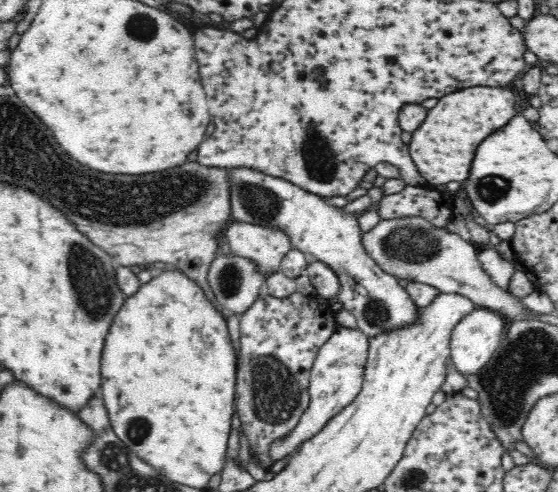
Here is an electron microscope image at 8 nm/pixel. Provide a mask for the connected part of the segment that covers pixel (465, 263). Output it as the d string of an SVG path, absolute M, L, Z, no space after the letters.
M423 217L382 219L371 231L364 233L363 246L379 268L393 277L430 285L441 294L463 294L476 306L490 309L505 318L523 320L531 317L531 310L521 302L521 298L495 285L491 276L483 270L477 258L479 247L446 229L435 228Z

